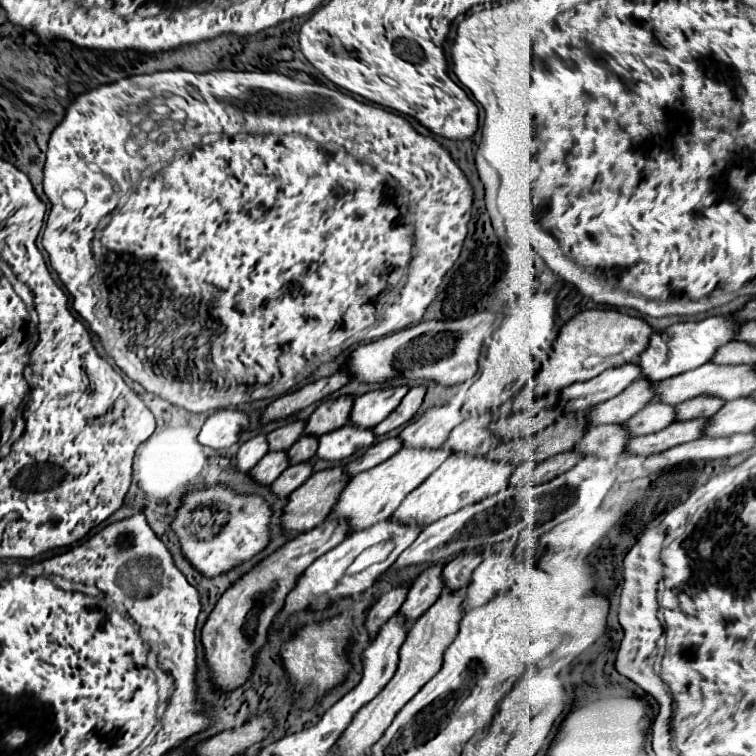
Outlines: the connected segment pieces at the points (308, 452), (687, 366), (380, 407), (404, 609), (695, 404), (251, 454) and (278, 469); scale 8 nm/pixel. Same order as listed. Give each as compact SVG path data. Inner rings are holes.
M302 436L302 438L288 450L288 456L290 456L290 460L292 460L290 466L312 460L314 454L316 454L316 448L318 448L316 436Z
M712 316L700 322L678 322L670 328L666 328L666 336L670 336L668 340L662 340L662 334L652 334L648 348L636 358L636 364L640 364L642 376L650 382L658 382L658 380L666 380L670 376L688 372L698 368L700 364L706 364L712 354L716 352L716 348L728 344L740 324L732 322L728 316Z
M400 386L400 388L388 388L388 390L374 390L356 398L350 410L350 426L374 428L400 404L406 392L408 388Z
M444 564L430 566L426 572L422 572L414 580L412 588L408 590L408 596L406 596L404 604L398 610L398 614L404 616L406 626L410 626L414 620L418 620L442 594L442 588L444 588L444 584L440 580L442 568L444 568Z
M696 396L676 406L676 420L692 418L710 418L724 406L724 400L714 396Z
M254 436L252 440L248 440L246 444L240 446L238 454L236 454L236 472L248 472L264 454L268 452L268 444L266 444L266 436Z
M268 452L248 474L250 474L250 478L254 478L256 484L268 486L286 468L288 468L288 456L286 456L286 452Z

